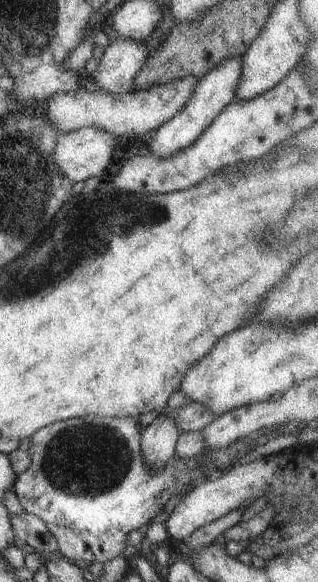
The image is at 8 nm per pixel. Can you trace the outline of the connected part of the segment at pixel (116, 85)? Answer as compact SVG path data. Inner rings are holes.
M115 37L98 61L94 74L87 78L102 91L123 94L135 89L135 75L152 55L147 45L131 39Z

